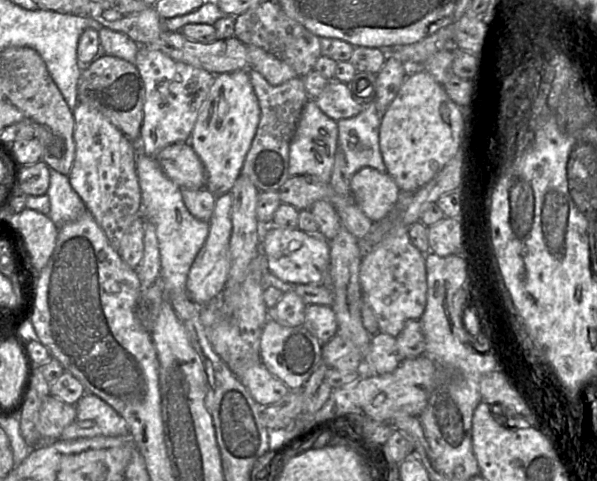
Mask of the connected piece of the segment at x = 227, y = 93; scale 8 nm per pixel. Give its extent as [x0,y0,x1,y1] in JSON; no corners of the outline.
[189,69,260,197]

